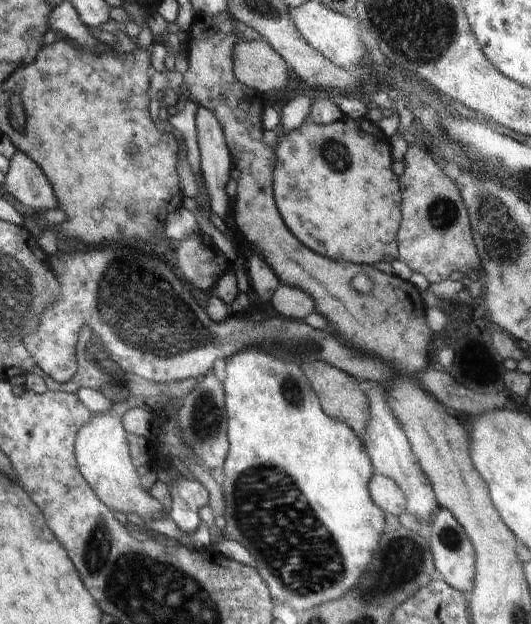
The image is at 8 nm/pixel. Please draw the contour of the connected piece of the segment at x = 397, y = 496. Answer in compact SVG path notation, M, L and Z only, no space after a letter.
M375 473L369 481L371 500L384 512L399 516L406 512L406 496L391 478Z

